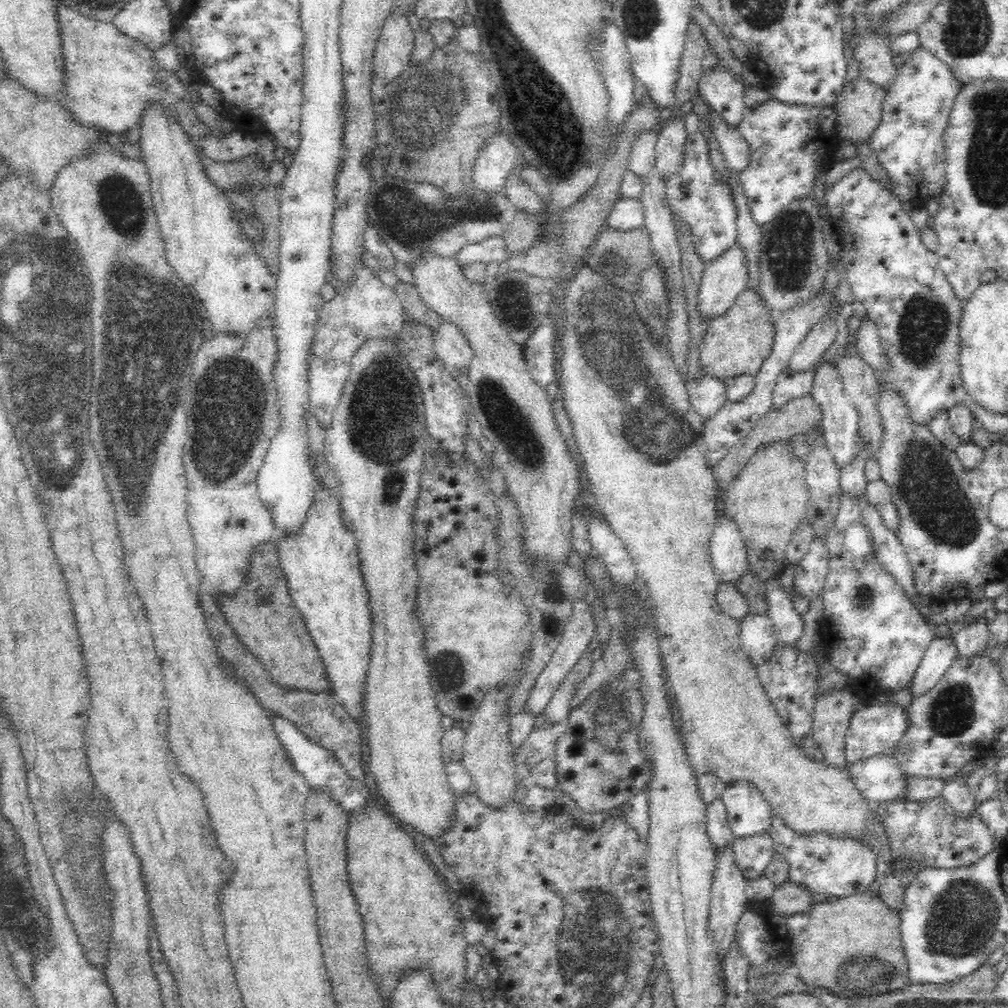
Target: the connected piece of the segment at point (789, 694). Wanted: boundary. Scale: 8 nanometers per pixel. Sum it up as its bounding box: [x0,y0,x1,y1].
[758,646,818,741]

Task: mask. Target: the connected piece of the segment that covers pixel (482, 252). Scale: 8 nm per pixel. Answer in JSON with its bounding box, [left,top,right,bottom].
[455,236,504,269]

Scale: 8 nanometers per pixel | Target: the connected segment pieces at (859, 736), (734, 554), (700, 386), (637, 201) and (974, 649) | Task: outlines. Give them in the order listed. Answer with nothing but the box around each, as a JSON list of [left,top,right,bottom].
[[845,702,906,767],[711,515,749,588],[685,377,725,426],[605,198,645,230],[951,618,990,661]]

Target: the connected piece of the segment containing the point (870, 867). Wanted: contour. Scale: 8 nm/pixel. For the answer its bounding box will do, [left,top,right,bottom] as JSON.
[771,818,876,898]

